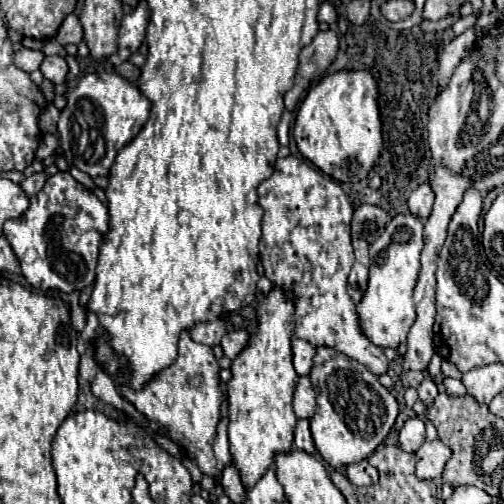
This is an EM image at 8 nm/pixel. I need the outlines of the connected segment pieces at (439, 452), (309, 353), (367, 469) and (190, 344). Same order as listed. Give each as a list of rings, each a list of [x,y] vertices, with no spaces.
[[[435,439],[435,441],[425,441],[415,455],[417,455],[417,477],[435,479],[441,477],[443,467],[451,457],[451,449],[441,439]]]
[[[293,339],[293,365],[299,375],[309,375],[313,367],[313,357],[315,357],[315,347],[303,339]]]
[[[365,459],[347,467],[347,477],[353,485],[373,485],[377,483],[377,469],[369,465]]]
[[[181,331],[179,357],[175,359],[173,365],[155,373],[151,381],[145,383],[143,389],[139,391],[129,387],[129,383],[117,385],[123,399],[133,403],[137,411],[143,413],[147,419],[167,427],[171,439],[179,441],[179,445],[191,457],[195,457],[199,469],[205,475],[211,475],[215,481],[219,481],[221,473],[217,469],[215,455],[213,455],[213,441],[215,441],[215,429],[219,423],[219,405],[223,401],[223,391],[219,387],[217,373],[219,373],[219,365],[211,347],[195,343],[187,331]]]

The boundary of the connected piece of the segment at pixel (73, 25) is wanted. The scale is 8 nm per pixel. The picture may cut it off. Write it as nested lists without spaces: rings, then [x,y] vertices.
[[[67,15],[67,19],[61,23],[55,39],[57,39],[61,45],[69,45],[69,43],[79,45],[79,43],[81,43],[81,39],[83,39],[83,29],[81,29],[81,23],[79,23],[77,15]]]

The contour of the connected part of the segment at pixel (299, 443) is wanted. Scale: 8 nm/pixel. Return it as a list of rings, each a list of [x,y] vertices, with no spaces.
[[[299,419],[297,421],[297,427],[295,427],[295,447],[301,449],[301,451],[307,451],[311,455],[315,455],[315,445],[313,445],[313,439],[311,439],[311,433],[309,433],[309,421],[307,419]]]

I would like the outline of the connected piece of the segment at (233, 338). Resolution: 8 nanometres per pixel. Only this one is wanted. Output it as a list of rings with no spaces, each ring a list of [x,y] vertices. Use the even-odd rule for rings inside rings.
[[[231,329],[227,331],[227,335],[223,335],[221,339],[221,347],[223,347],[223,353],[229,357],[229,359],[235,359],[239,355],[239,351],[247,345],[249,341],[249,333],[245,329]]]

